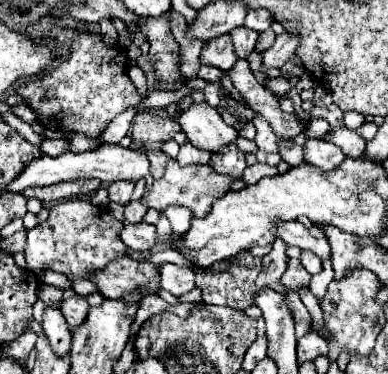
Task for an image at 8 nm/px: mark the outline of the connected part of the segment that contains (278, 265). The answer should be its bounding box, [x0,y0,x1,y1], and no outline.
[256,239,287,295]

